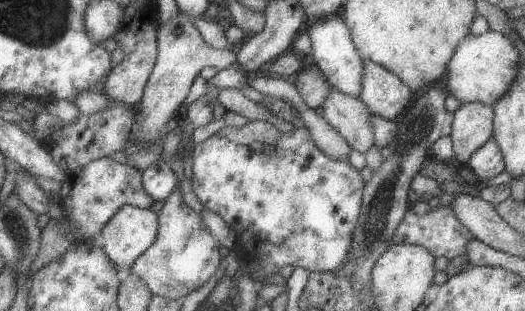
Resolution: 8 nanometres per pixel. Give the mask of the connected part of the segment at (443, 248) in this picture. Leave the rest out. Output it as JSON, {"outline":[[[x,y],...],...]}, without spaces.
{"outline":[[[437,206],[425,214],[425,216],[418,216],[413,209],[408,209],[405,214],[403,222],[397,226],[393,238],[391,238],[391,245],[395,244],[415,244],[423,246],[429,250],[434,257],[445,256],[451,261],[457,256],[465,256],[467,254],[467,242],[471,240],[472,232],[457,220],[455,212],[450,206]]]}

